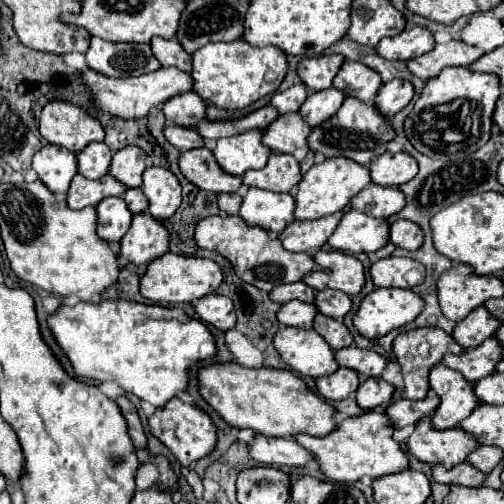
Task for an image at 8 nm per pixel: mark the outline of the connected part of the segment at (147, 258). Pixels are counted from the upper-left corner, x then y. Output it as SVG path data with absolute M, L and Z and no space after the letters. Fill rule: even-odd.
M149 212L135 214L133 224L119 242L119 254L131 264L149 264L169 250L167 230Z

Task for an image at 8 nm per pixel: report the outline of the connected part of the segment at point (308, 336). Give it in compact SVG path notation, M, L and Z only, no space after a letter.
M279 328L273 346L281 360L299 376L329 376L339 368L335 364L335 352L327 348L327 342L315 330Z

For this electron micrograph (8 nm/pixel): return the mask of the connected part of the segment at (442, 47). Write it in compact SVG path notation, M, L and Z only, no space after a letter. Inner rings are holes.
M451 40L447 44L435 44L433 50L429 50L427 54L409 60L407 70L417 78L429 80L447 66L469 66L479 56L483 56L481 48L469 46L461 40Z

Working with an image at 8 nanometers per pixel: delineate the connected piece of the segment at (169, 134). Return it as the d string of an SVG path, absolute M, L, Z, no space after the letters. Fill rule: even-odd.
M165 124L163 134L169 144L173 144L179 150L191 150L197 146L205 146L205 140L193 130L193 128L183 128L175 124Z

